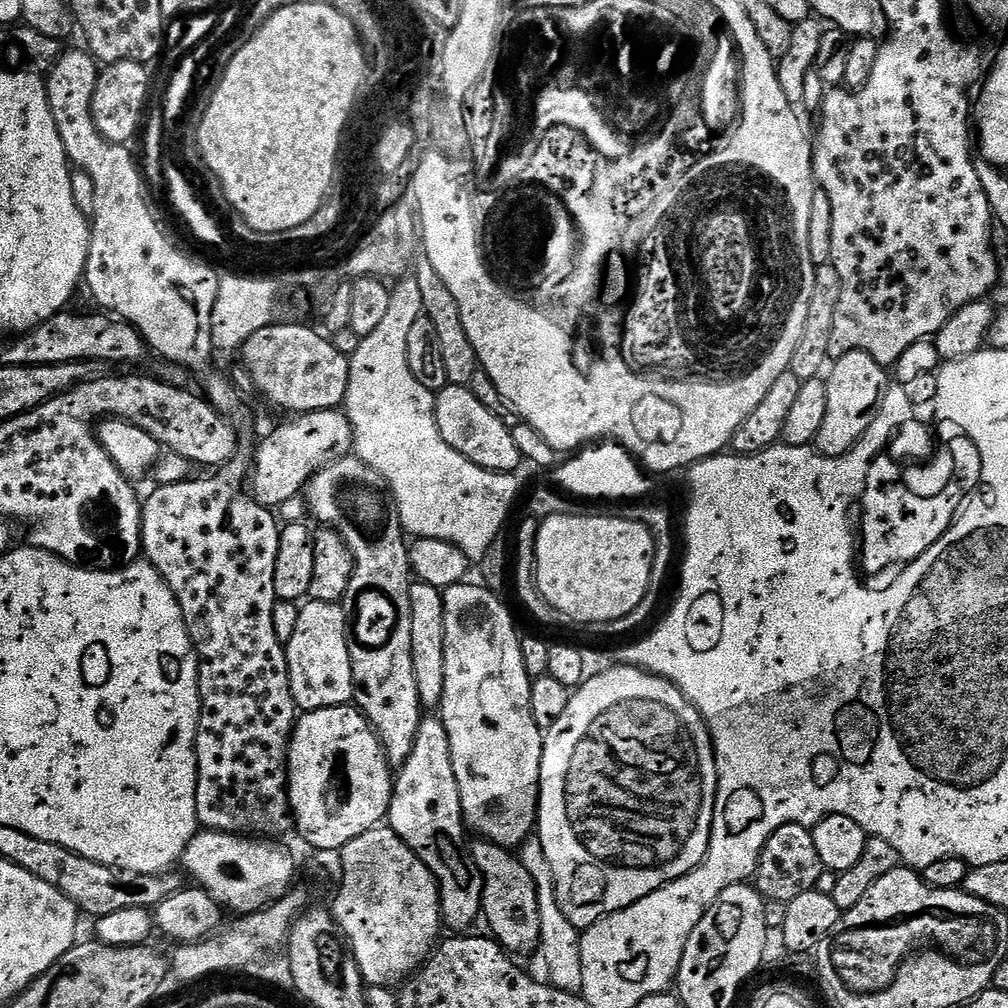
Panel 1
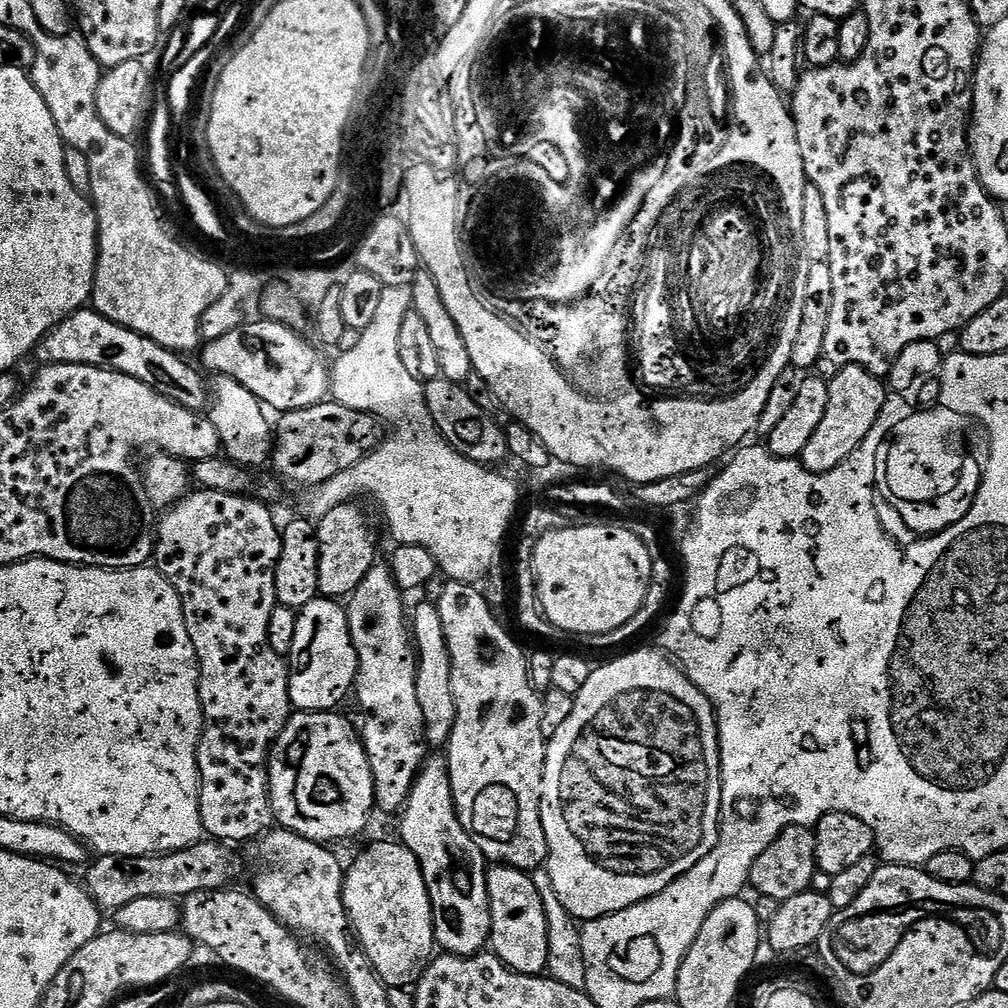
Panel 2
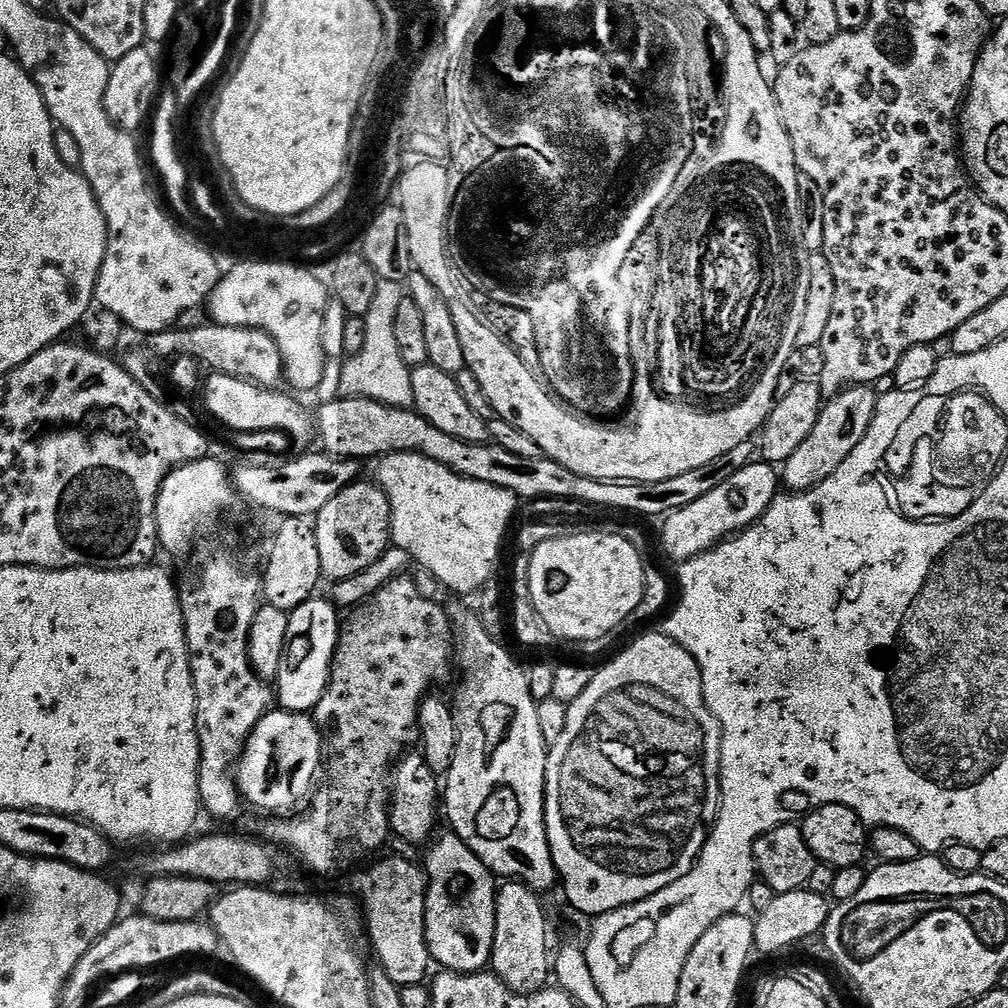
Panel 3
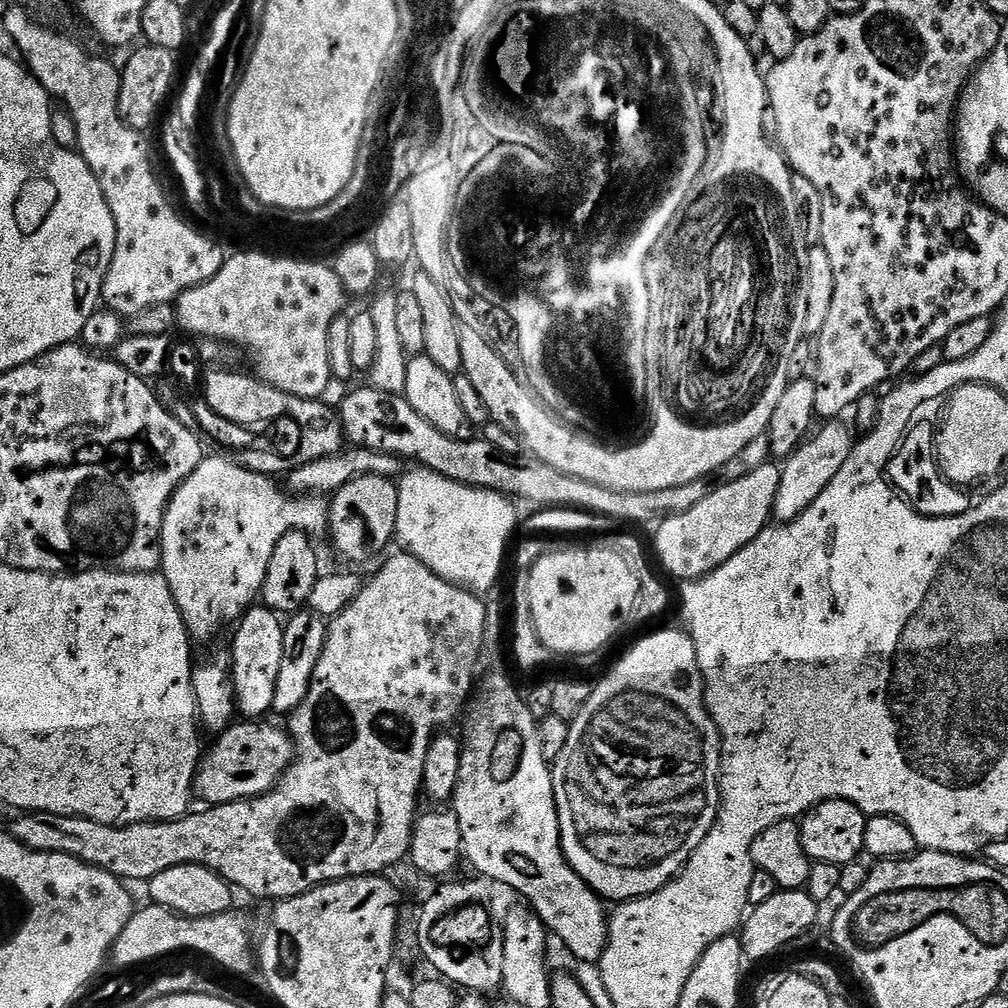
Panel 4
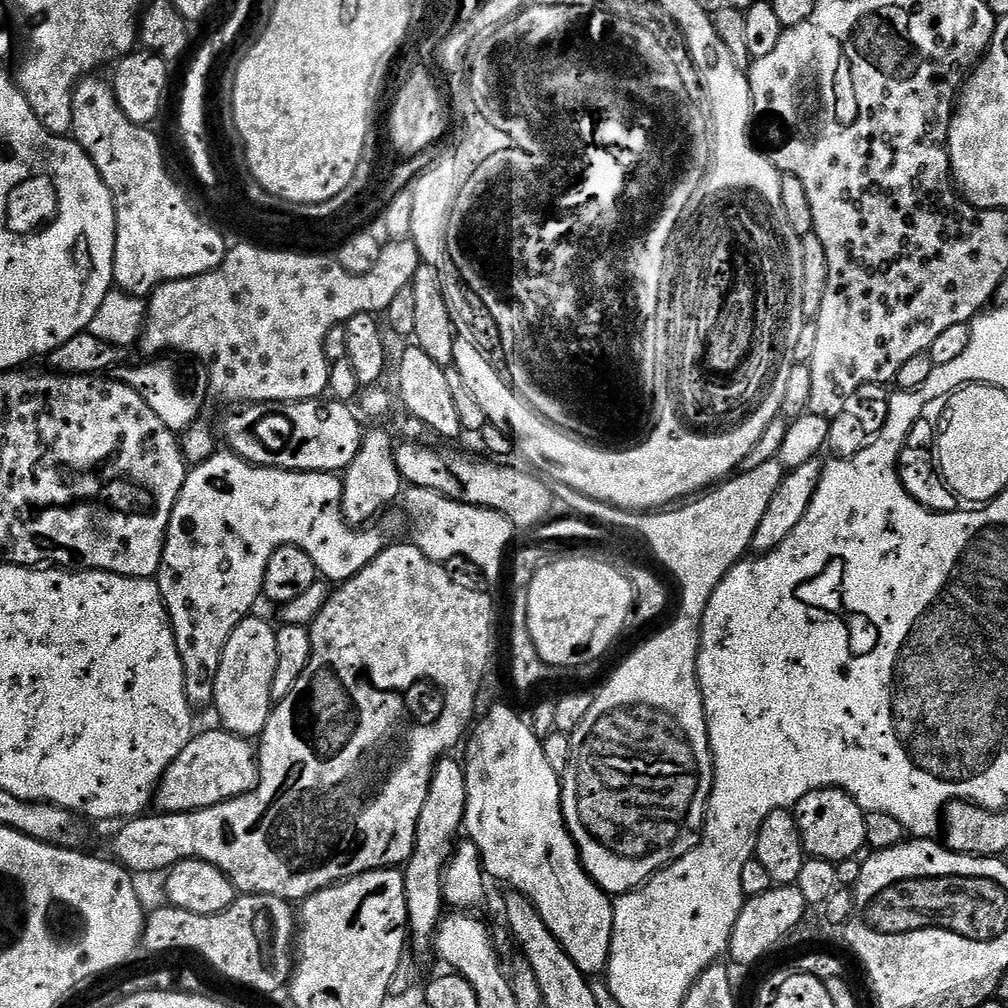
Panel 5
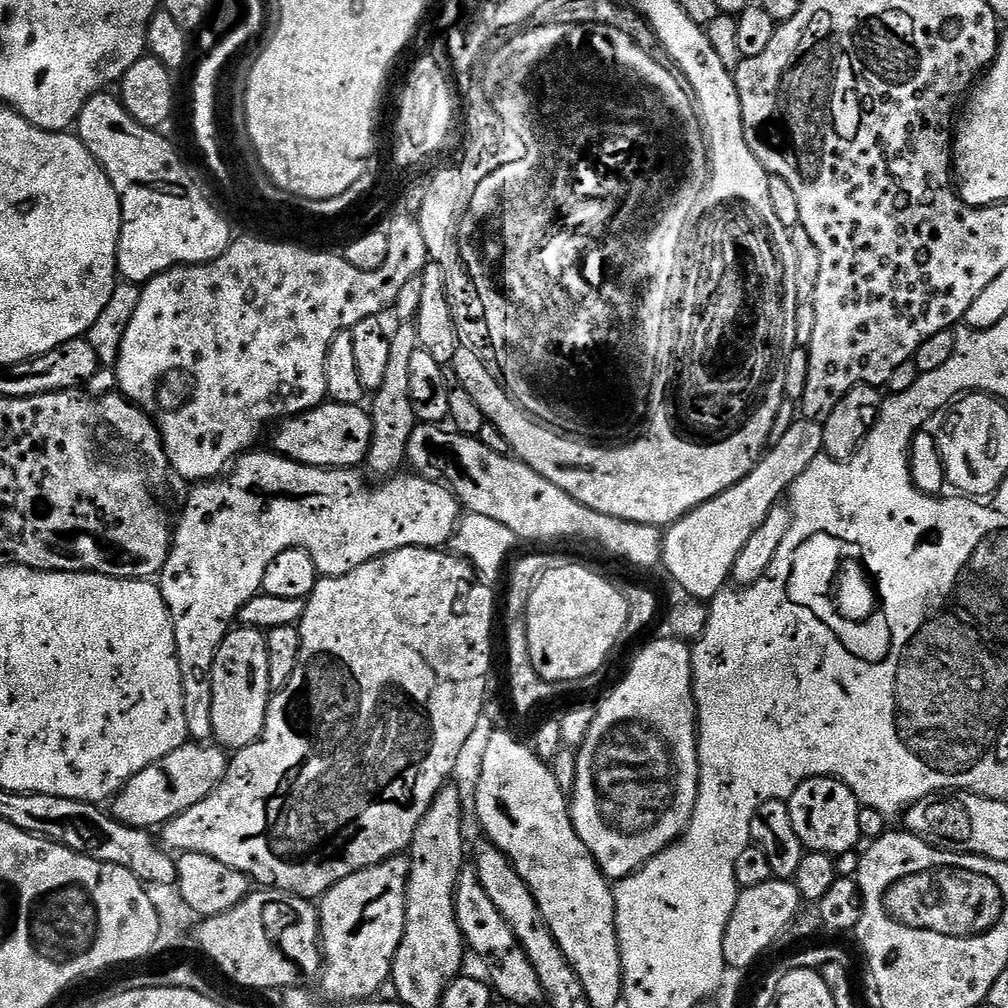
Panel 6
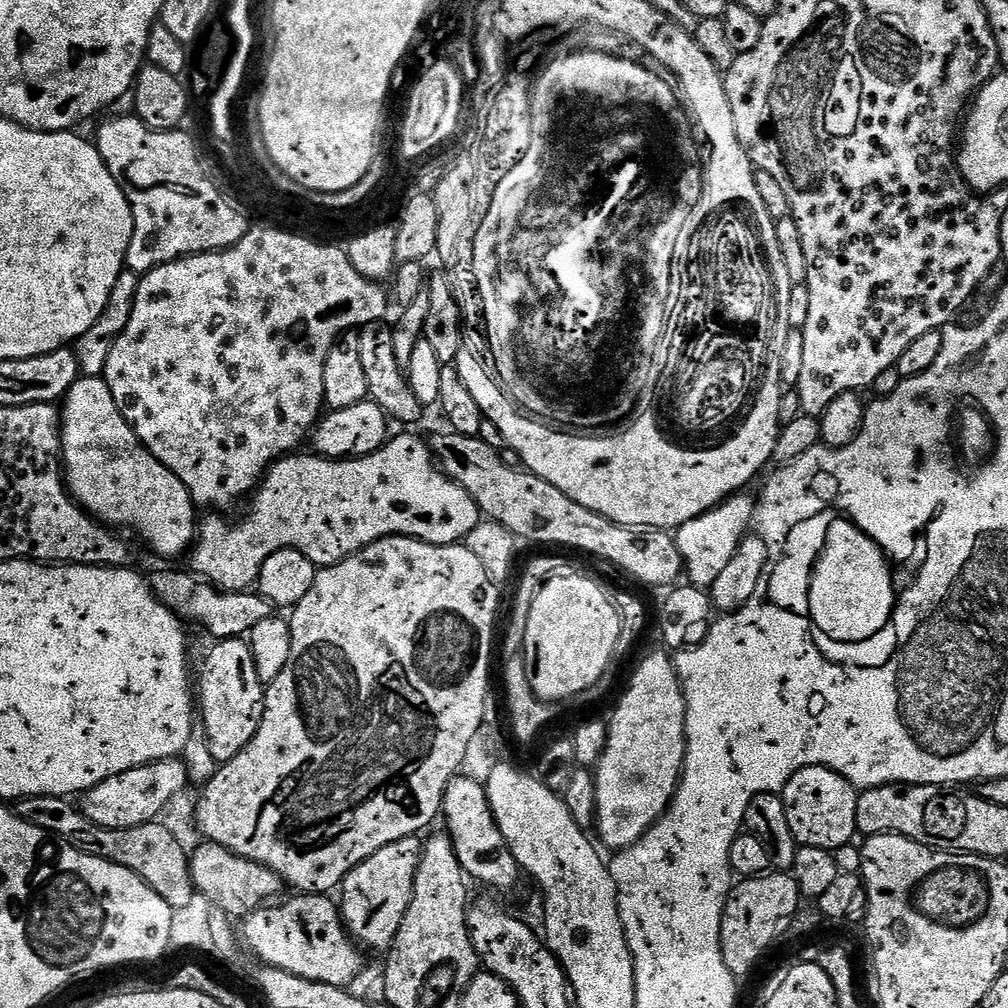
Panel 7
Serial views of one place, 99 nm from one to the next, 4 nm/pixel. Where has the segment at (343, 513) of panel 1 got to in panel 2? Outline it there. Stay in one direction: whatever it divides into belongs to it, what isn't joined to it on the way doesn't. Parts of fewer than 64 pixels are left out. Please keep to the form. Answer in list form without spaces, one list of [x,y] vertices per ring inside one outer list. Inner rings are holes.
[[[378,562],[366,574],[366,578],[355,588],[346,604],[348,629],[356,651],[356,683],[354,700],[360,703],[364,713],[358,723],[358,735],[374,774],[376,808],[379,811],[399,813],[408,803],[408,795],[416,777],[420,775],[425,760],[430,756],[430,745],[424,737],[422,710],[418,707],[418,686],[416,685],[416,652],[410,643],[410,620],[404,616],[404,600],[400,587],[392,579],[392,569],[387,563]]]

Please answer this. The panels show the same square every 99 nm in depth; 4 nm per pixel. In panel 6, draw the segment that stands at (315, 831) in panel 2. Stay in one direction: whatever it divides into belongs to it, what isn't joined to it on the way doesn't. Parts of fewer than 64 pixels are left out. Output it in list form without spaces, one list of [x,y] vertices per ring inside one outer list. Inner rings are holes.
[[[185,742],[178,750],[166,754],[166,758],[146,766],[146,770],[135,772],[134,778],[128,779],[111,801],[111,815],[131,828],[159,829],[209,796],[222,782],[229,763],[225,749],[219,746]]]

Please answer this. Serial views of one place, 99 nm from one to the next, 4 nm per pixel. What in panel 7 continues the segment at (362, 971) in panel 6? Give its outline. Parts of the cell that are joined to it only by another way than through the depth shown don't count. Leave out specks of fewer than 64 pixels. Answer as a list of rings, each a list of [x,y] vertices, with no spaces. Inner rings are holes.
[[[407,836],[398,842],[390,842],[390,846],[382,846],[382,850],[366,858],[366,862],[359,864],[344,880],[344,901],[341,899],[338,904],[344,926],[357,945],[363,946],[369,953],[384,954],[391,949],[402,926],[402,918],[406,918],[406,910],[412,901],[421,855],[421,837]]]

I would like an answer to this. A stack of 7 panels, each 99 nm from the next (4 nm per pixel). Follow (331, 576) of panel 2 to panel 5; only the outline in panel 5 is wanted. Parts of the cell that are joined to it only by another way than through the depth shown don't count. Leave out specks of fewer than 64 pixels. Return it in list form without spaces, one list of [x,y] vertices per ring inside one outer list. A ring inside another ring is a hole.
[[[372,426],[360,437],[360,449],[350,462],[350,466],[342,473],[344,489],[340,512],[349,526],[368,526],[383,508],[388,508],[392,503],[399,501],[402,496],[402,481],[396,465],[396,450],[394,439],[384,426]]]

